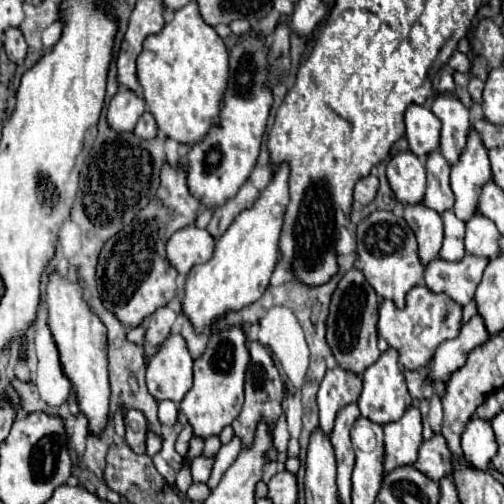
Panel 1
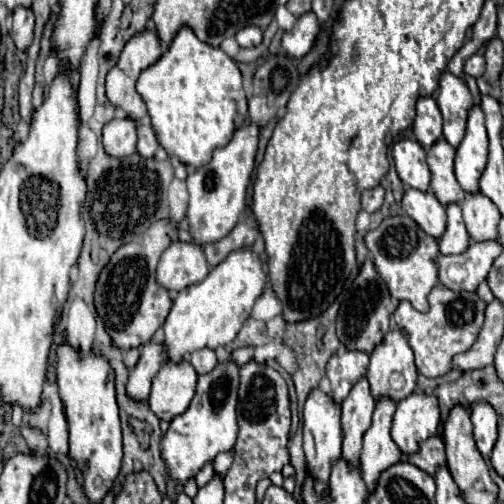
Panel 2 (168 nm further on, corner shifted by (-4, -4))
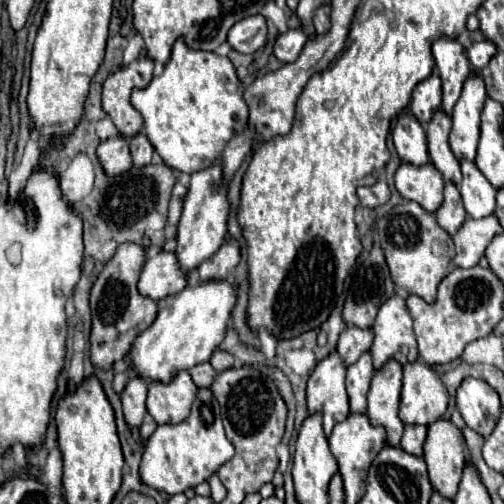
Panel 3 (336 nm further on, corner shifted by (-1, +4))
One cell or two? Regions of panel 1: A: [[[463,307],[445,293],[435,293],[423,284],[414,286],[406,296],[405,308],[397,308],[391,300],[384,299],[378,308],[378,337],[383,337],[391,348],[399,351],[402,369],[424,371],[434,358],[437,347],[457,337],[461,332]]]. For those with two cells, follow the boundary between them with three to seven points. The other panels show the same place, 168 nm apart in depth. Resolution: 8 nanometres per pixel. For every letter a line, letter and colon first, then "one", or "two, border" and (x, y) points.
A: one

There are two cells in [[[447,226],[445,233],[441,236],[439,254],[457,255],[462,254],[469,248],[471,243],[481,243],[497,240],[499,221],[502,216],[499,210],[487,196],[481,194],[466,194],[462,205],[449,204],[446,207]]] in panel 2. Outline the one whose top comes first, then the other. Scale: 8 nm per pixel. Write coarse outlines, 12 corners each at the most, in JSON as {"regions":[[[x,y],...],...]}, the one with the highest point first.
{"regions":[[[481,191],[465,195],[472,243],[497,240],[502,216]],[[462,205],[446,207],[439,254],[462,254],[472,243]]]}

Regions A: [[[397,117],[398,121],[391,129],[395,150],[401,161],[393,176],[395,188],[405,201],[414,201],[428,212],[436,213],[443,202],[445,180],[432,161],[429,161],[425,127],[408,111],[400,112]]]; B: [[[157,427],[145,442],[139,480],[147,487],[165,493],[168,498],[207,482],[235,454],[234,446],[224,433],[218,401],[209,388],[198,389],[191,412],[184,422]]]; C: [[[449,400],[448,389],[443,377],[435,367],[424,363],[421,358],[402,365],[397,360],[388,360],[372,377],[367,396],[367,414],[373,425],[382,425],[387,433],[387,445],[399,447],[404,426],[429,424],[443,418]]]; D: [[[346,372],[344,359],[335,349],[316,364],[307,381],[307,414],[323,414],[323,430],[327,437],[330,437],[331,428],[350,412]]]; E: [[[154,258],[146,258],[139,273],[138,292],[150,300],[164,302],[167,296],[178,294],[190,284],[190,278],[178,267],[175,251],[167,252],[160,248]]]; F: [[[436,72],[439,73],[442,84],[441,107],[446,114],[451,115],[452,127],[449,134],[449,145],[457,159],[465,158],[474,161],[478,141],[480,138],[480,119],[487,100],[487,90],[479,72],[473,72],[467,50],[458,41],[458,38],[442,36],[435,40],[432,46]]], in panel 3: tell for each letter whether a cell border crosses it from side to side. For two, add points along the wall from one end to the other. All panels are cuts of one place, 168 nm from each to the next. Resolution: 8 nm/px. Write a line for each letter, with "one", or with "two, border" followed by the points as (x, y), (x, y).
A: two, border (401, 161), (407, 160), (414, 164), (423, 164), (428, 161)
B: one
C: two, border (403, 365), (398, 417), (404, 425)
D: one
E: one
F: two, border (472, 71), (463, 81), (459, 98), (453, 105), (451, 115)

